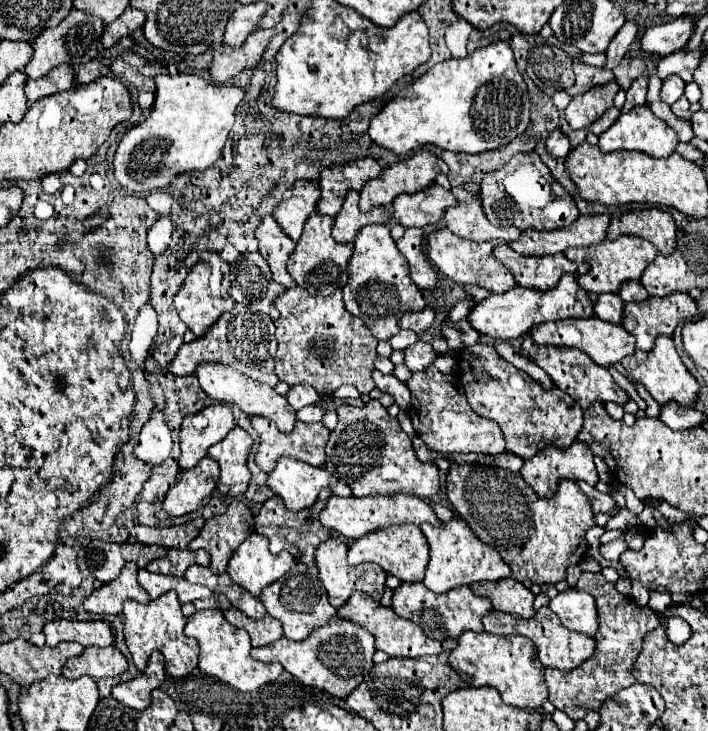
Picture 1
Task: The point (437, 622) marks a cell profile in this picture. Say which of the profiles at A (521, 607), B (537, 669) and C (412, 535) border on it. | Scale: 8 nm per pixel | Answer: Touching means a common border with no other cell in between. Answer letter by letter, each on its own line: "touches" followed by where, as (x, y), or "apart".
A: touches (481, 596)
B: touches (470, 631)
C: touches (411, 582)

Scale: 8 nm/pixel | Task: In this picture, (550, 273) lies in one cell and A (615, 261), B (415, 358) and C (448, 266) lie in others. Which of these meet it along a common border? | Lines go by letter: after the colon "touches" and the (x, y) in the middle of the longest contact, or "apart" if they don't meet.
A: touches (568, 258)
B: apart
C: touches (504, 265)

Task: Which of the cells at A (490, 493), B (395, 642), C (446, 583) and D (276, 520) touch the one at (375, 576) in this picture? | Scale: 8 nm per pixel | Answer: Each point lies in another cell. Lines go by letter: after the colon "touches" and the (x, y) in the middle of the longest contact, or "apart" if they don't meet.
A: apart
B: touches (364, 593)
C: apart
D: touches (316, 550)

